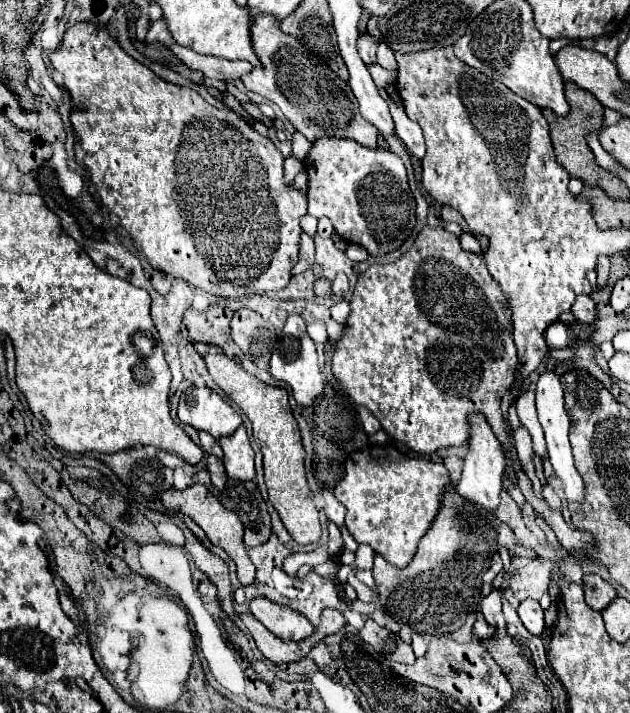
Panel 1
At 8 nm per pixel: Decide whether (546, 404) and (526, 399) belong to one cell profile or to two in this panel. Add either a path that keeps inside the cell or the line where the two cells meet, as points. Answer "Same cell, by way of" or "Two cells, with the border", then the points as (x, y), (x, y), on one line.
Two cells, with the border (534, 389), (536, 392), (536, 408), (538, 411), (538, 418), (541, 422), (544, 431), (548, 451), (548, 458)

